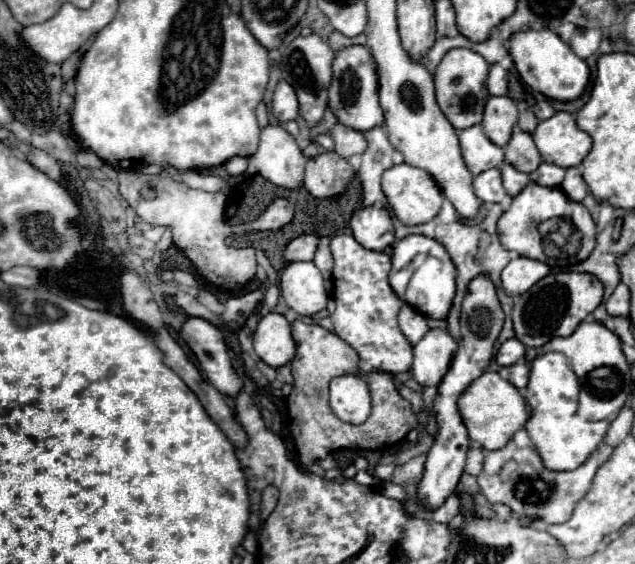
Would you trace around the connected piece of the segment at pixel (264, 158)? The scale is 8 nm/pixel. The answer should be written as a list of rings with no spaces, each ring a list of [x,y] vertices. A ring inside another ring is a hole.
[[[269,124],[261,132],[259,150],[249,158],[247,174],[261,174],[283,188],[297,188],[303,180],[305,158],[295,138],[279,124]]]

